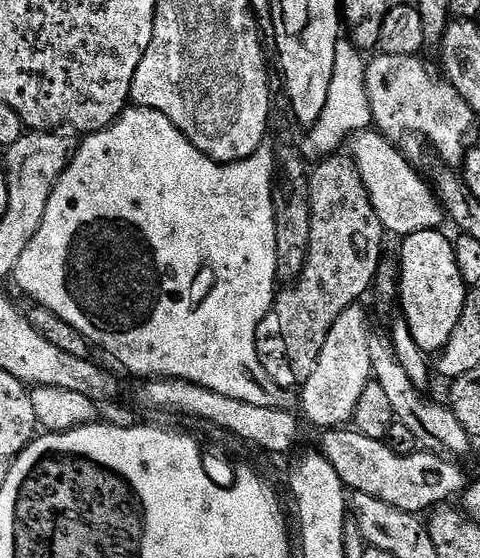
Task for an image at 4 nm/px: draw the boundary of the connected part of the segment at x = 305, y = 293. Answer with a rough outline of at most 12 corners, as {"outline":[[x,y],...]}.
{"outline":[[351,157],[311,171],[310,252],[274,303],[260,368],[310,380],[373,289],[386,231]]}

